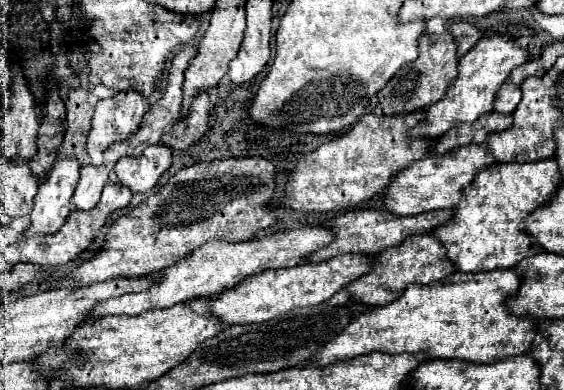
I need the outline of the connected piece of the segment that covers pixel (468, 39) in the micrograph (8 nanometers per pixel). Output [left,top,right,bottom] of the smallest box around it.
[450,21,482,57]

